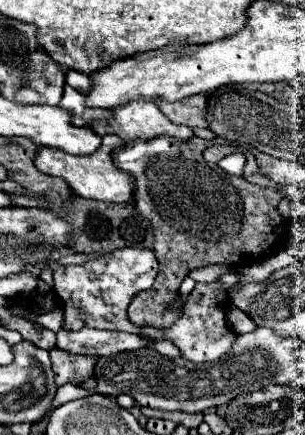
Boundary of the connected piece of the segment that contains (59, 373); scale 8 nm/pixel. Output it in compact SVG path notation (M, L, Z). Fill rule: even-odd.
M52 350L50 358L56 374L56 386L64 386L68 382L72 382L74 386L82 386L82 382L94 378L94 366L98 362L98 356L80 356L64 350ZM58 352L60 358L56 356Z

